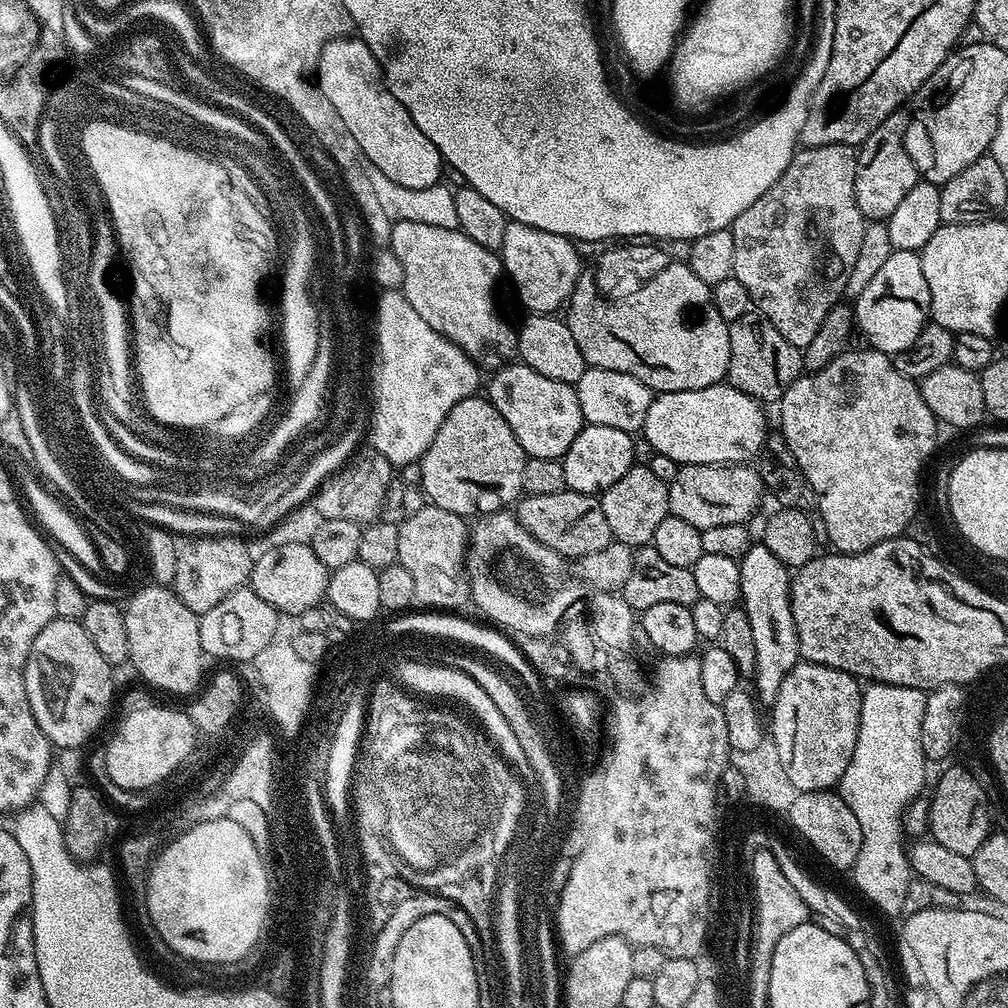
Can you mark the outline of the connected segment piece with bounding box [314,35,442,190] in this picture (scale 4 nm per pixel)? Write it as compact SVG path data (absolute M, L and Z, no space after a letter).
M347 35L326 42L316 57L314 80L330 106L338 110L338 118L346 122L346 130L354 134L354 142L369 165L382 170L391 181L410 190L424 190L441 183L439 150L430 138L426 138L426 134L422 134L422 130L418 130L418 126L414 126L414 118L410 118L406 106L402 106L402 102L398 102L398 98L394 98L386 87L380 64L363 40Z

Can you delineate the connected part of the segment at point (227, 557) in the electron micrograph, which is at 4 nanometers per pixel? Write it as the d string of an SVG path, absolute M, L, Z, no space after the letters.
M194 536L177 543L178 563L174 570L171 587L176 597L197 614L214 610L226 594L241 587L251 577L253 555L240 548L239 536Z

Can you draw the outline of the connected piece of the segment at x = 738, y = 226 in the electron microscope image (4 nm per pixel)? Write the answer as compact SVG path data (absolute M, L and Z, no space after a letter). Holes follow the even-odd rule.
M850 144L801 147L778 182L774 182L758 202L746 206L746 210L734 218L730 229L734 238L732 275L746 286L755 311L766 317L786 342L801 350L814 342L822 318L826 318L828 311L843 297L854 262L858 262L858 250L862 250L866 217L858 210L854 190L857 155L857 149ZM828 240L840 240L840 256L836 256Z

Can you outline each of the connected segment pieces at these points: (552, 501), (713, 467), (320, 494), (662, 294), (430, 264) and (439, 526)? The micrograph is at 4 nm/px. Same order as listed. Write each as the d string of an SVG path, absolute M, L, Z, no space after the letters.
M567 490L558 494L525 495L515 505L514 515L527 532L534 534L534 538L542 542L542 546L550 546L550 550L554 550L562 558L579 558L594 554L613 543L610 526L606 523L606 514L602 514L602 506L595 496Z
M681 464L668 484L671 515L701 530L710 526L730 526L751 521L766 485L755 467L748 464Z
M371 446L357 447L349 458L332 475L325 477L314 493L317 517L320 520L330 518L343 518L346 522L365 525L381 515L381 508L388 499L390 489L393 487L394 465L378 450Z
M671 262L634 293L624 296L624 304L612 299L612 308L607 308L606 301L600 304L596 300L593 280L591 271L581 271L566 305L570 334L574 334L587 367L630 374L656 394L702 390L727 377L729 321L718 314L711 287L694 274L691 264Z
M398 221L391 228L390 251L396 255L398 262L402 262L402 291L410 306L414 306L423 320L434 326L434 330L454 341L481 369L495 370L509 363L516 356L517 329L513 325L511 328L500 317L496 300L492 297L496 292L496 279L502 276L499 255L486 246L478 246L478 242L461 232L459 227L442 229L441 226L427 225L425 222Z
M425 503L422 510L407 513L399 526L398 562L414 578L415 603L428 610L460 610L464 603L467 605L470 600L466 567L469 521L450 514L450 510Z

